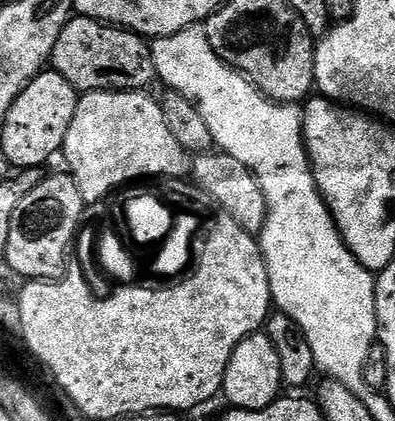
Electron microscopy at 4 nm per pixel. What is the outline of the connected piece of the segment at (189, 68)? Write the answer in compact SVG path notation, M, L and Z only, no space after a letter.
M196 25L185 29L181 33L173 33L169 37L161 37L154 40L153 54L155 56L155 68L162 82L171 83L167 84L170 90L181 93L181 97L185 97L185 101L192 103L197 109L197 113L201 113L201 118L205 120L205 125L209 125L209 133L213 133L215 147L229 157L237 157L237 161L241 161L241 165L245 165L245 169L249 169L255 174L255 180L261 185L263 196L267 202L267 220L261 232L261 246L263 248L263 260L269 273L269 285L271 286L271 298L274 306L282 314L288 315L301 329L301 333L305 333L305 341L309 341L309 349L313 349L316 368L322 374L324 371L327 374L324 376L328 380L345 385L345 389L349 390L349 385L346 385L346 383L360 383L363 379L363 370L365 369L365 361L369 357L369 349L375 344L379 334L379 322L375 316L376 276L372 272L366 271L361 265L361 261L357 261L357 257L353 257L353 253L345 245L345 241L341 237L341 233L331 216L331 210L327 208L323 194L319 192L319 187L315 184L315 175L311 172L311 159L307 155L307 142L303 136L302 110L298 106L289 103L275 103L272 99L266 99L253 86L247 76L242 75L239 71L235 71L225 61L221 61L221 57L217 57L217 53L214 51L213 45L209 45L206 26Z

